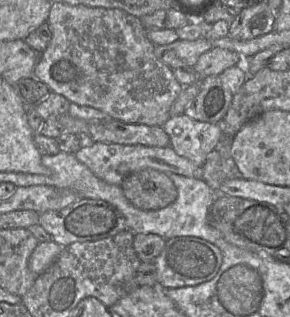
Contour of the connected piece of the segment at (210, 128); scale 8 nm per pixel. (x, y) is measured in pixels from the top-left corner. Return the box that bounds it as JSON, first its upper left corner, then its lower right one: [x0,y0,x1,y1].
[162,113,223,167]

